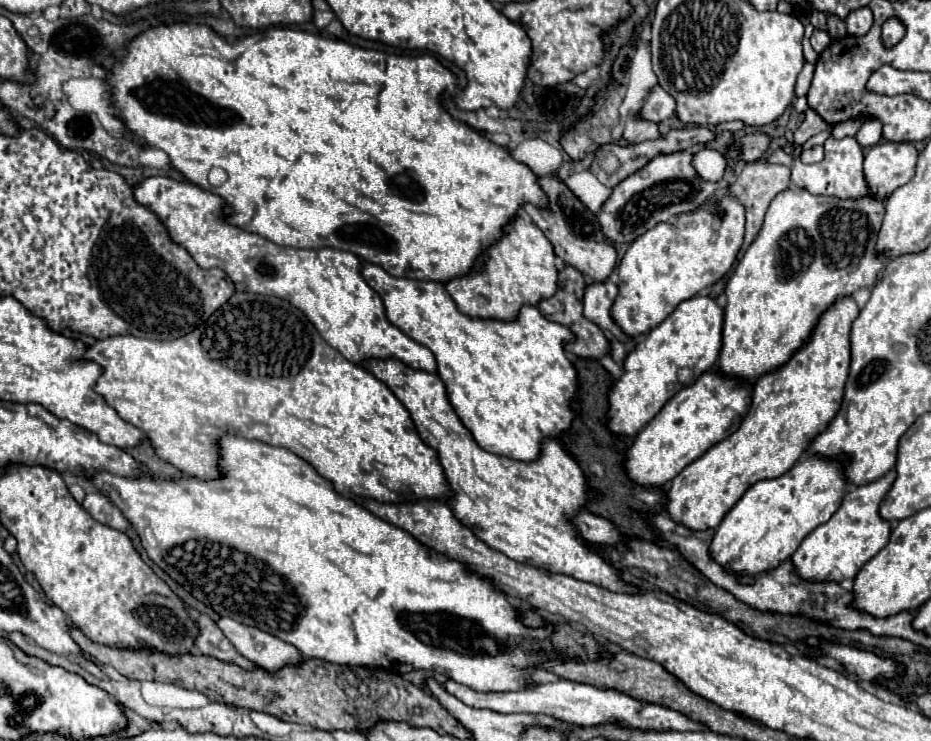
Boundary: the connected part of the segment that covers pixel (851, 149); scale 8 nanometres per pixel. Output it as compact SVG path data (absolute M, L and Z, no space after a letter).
M829 137L825 141L825 159L813 165L803 165L801 161L797 161L791 171L791 181L793 185L803 187L813 195L835 195L839 199L867 195L867 183L863 177L861 145L853 137L843 137L843 139Z

